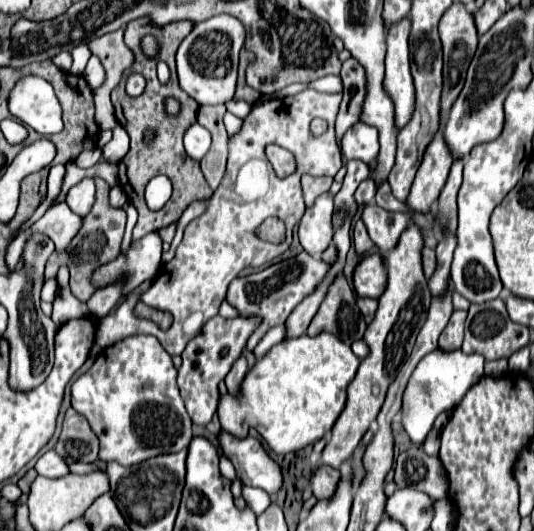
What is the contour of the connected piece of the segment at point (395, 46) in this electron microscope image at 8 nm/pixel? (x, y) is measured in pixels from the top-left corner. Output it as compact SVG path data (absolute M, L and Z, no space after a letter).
M411 19L393 23L387 31L387 59L385 59L385 89L395 103L395 123L403 127L415 107L415 87L409 73L409 29Z

